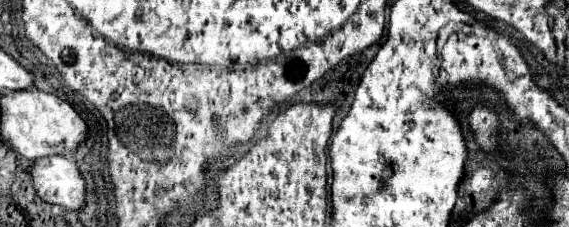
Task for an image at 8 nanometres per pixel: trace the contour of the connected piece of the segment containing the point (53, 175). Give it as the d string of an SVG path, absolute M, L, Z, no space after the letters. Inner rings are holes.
M64 155L38 159L28 173L42 201L66 207L70 211L84 209L86 185L72 155L70 159Z

